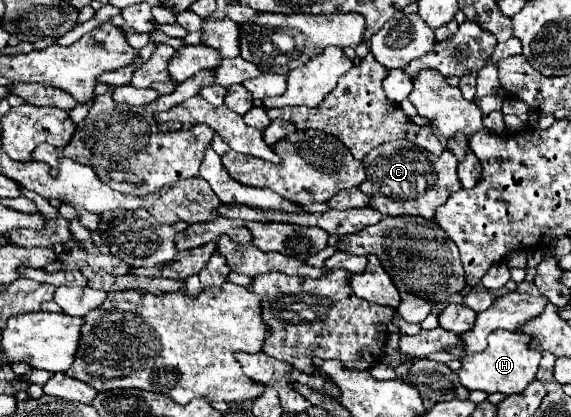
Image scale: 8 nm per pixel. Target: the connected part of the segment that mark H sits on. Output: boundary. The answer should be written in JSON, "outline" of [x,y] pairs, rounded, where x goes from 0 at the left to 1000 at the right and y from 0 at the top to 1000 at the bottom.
{"outline":[[[869,791],[855,806],[855,830],[848,844],[809,859],[809,882],[799,887],[799,897],[816,935],[844,935],[851,945],[876,940],[883,950],[893,950],[918,940],[918,926],[925,926],[939,906],[942,873],[946,849],[935,844],[935,835],[928,835],[925,806],[911,796]]]}

